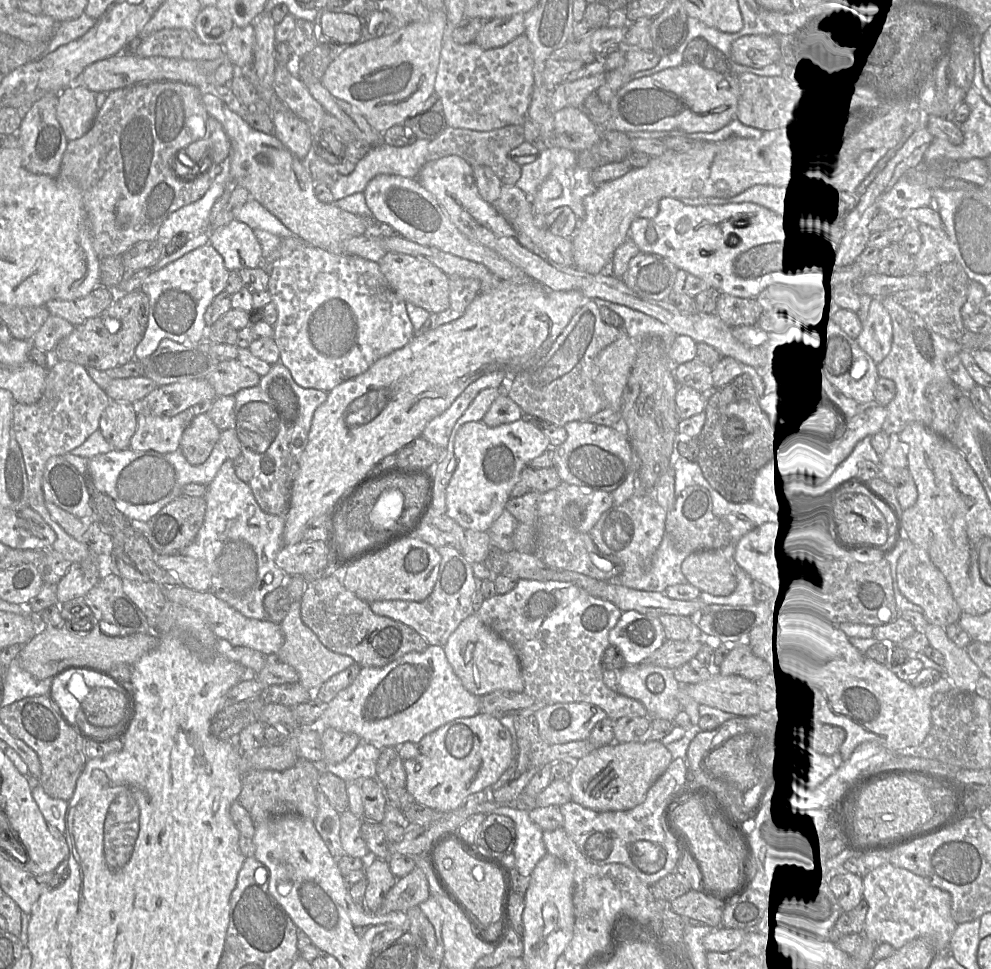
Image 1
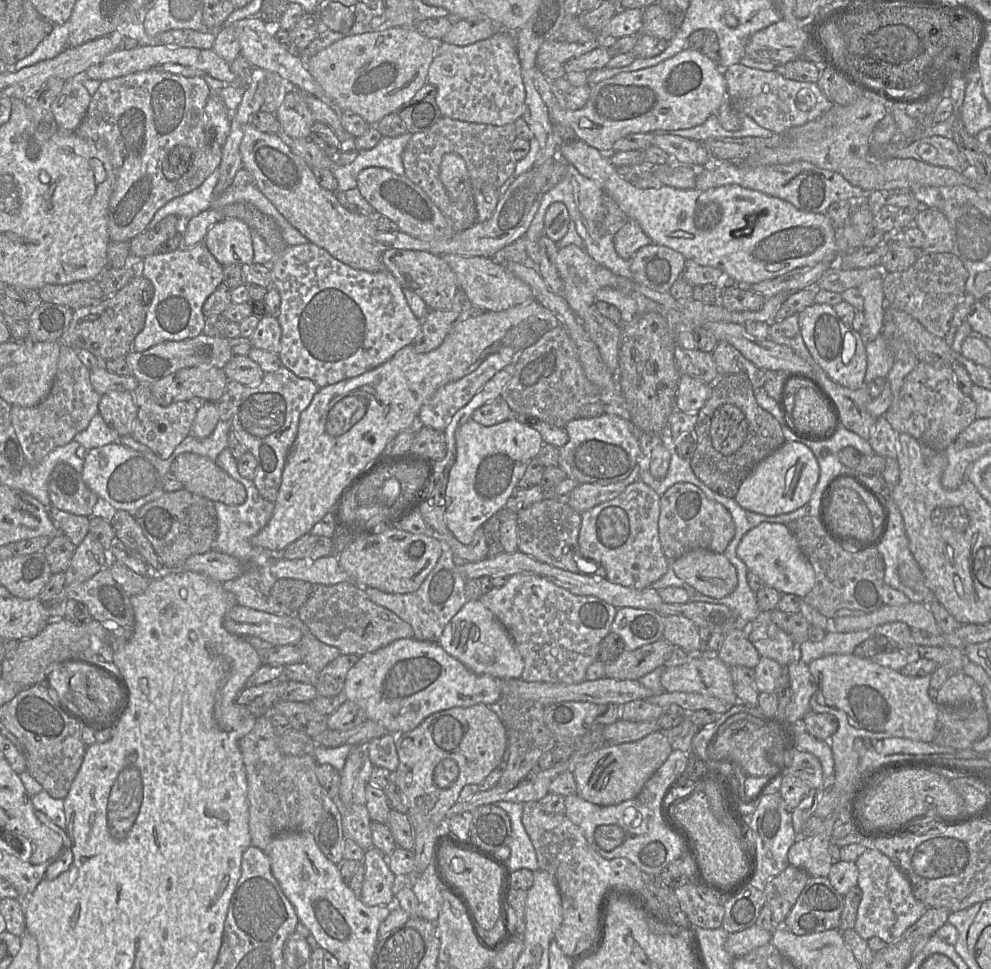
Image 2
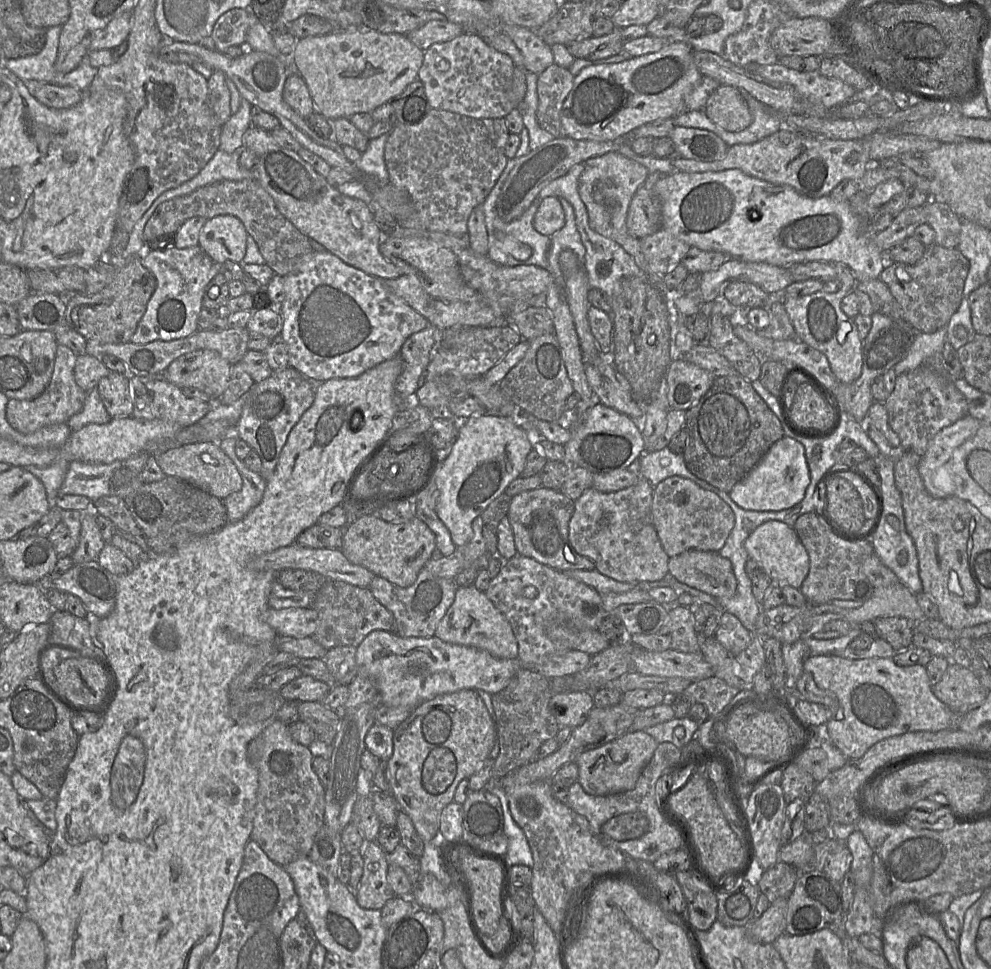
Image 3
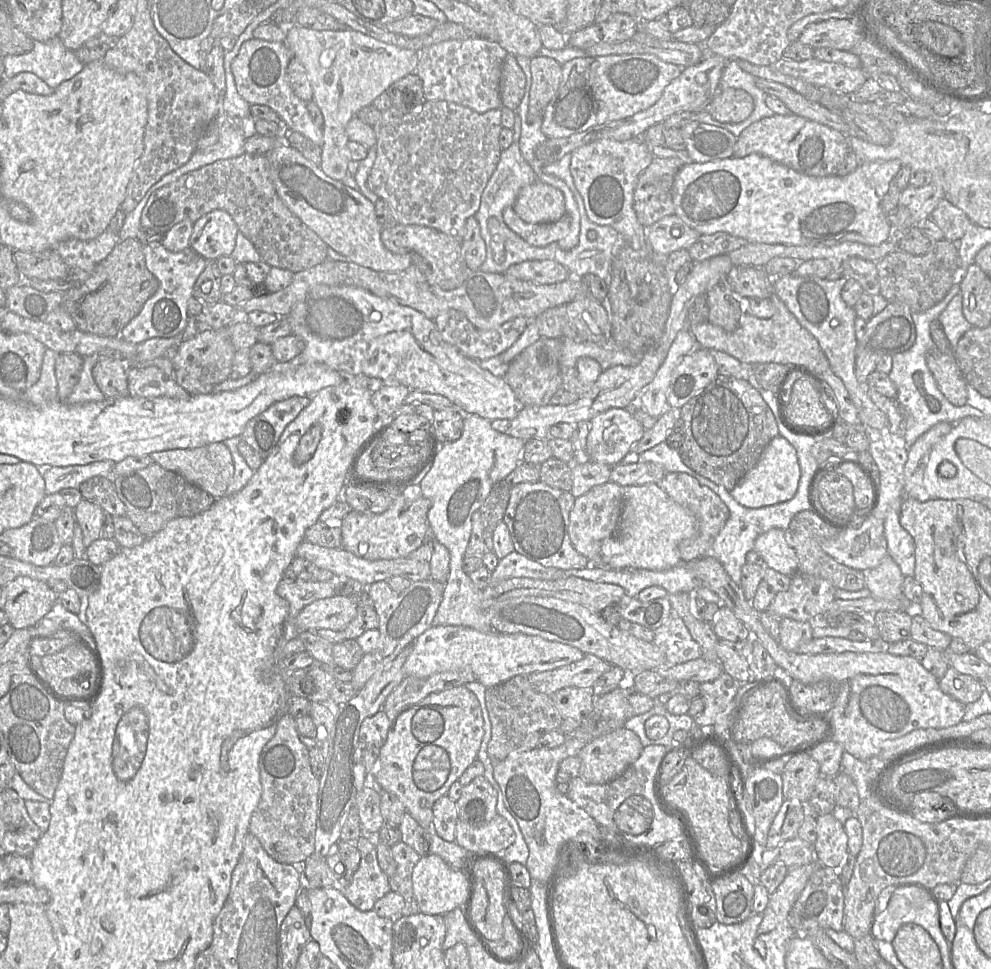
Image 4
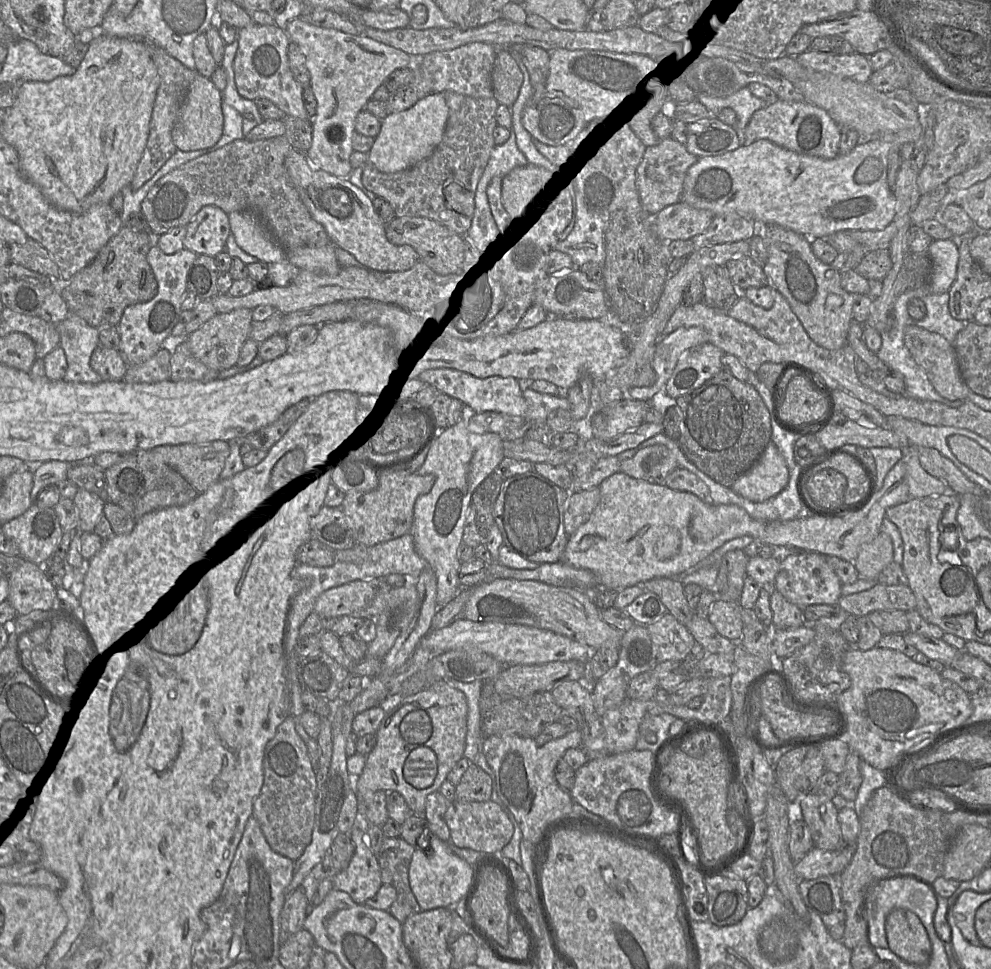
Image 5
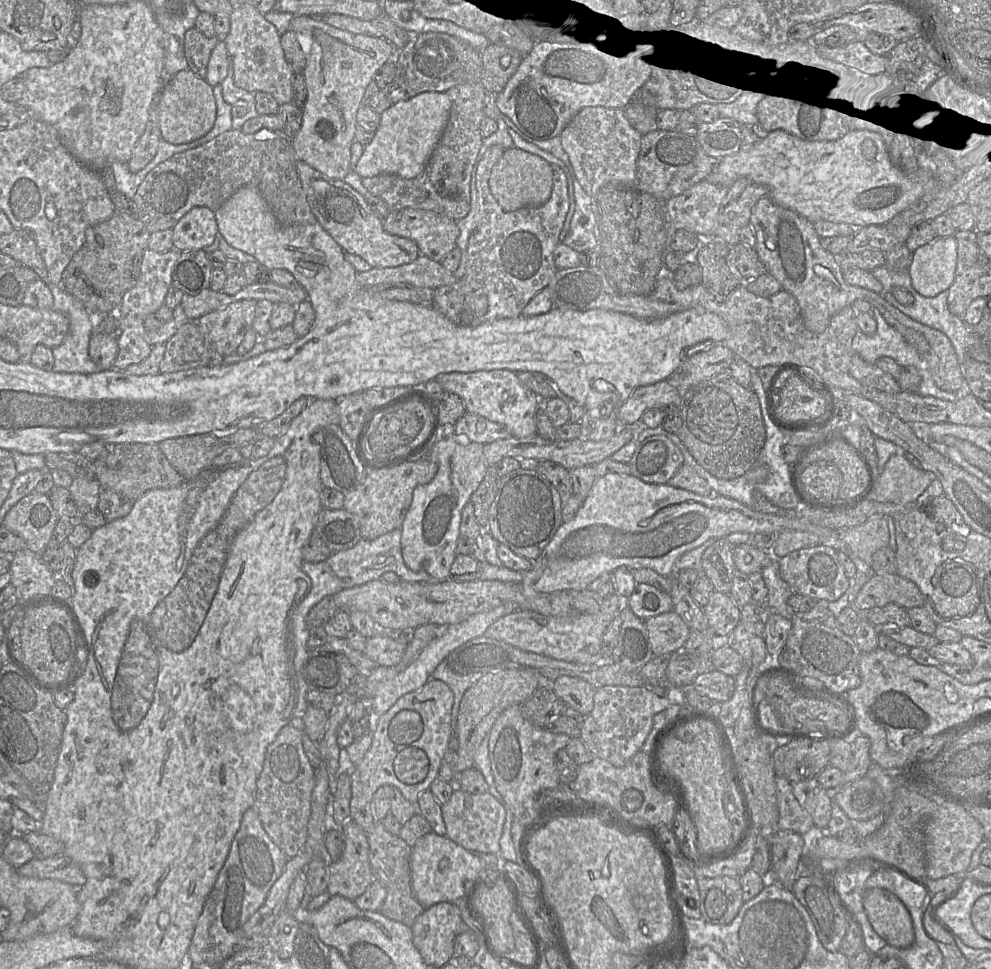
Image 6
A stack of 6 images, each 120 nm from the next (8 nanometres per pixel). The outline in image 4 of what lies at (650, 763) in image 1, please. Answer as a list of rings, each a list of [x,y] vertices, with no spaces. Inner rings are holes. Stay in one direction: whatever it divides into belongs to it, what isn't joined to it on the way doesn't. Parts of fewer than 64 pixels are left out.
[[[624,727],[592,739],[579,752],[579,776],[589,784],[605,784],[621,776],[638,759],[643,746],[639,737]]]

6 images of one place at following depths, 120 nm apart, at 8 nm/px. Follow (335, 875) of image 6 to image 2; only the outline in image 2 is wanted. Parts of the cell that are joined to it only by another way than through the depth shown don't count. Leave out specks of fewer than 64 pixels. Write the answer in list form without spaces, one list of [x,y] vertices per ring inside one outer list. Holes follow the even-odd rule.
[[[372,846],[365,851],[363,862],[365,875],[360,900],[369,907],[394,905],[394,887],[399,878],[390,870],[387,856]]]

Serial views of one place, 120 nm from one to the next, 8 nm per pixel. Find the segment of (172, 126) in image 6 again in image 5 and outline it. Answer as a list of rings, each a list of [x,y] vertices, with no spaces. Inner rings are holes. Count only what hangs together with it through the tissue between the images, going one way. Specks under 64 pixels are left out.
[[[198,74],[190,84],[179,110],[178,119],[171,131],[172,141],[181,151],[195,151],[214,146],[222,136],[224,117],[222,92],[209,78]]]

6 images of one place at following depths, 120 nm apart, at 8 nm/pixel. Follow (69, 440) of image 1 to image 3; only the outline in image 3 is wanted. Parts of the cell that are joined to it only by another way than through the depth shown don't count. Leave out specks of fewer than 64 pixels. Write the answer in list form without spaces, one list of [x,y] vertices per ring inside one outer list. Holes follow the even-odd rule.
[[[58,344],[53,374],[45,390],[31,400],[9,400],[6,407],[6,418],[12,428],[22,434],[31,434],[46,426],[67,423],[72,416],[82,410],[86,392],[75,382],[76,359],[77,355],[70,348]]]

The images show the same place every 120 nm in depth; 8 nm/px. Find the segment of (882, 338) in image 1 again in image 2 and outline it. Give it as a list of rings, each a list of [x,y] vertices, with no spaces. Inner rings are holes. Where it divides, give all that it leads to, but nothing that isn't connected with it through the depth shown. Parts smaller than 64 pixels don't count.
[[[882,277],[862,283],[857,290],[864,299],[865,327],[860,334],[866,343],[882,333],[885,323],[886,298],[882,289]]]

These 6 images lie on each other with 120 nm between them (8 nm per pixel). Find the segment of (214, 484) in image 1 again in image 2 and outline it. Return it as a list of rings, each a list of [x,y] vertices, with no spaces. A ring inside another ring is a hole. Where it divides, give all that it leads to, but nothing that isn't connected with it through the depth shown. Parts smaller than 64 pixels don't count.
[[[228,447],[218,455],[217,465],[227,472],[233,479],[240,482],[246,490],[245,502],[240,505],[227,505],[222,502],[214,502],[218,518],[217,536],[212,544],[211,550],[216,550],[240,560],[245,570],[235,580],[226,581],[222,585],[226,590],[233,594],[238,605],[264,611],[274,615],[295,614],[288,607],[277,602],[271,589],[276,582],[275,576],[271,572],[271,565],[277,557],[277,553],[268,549],[254,546],[251,539],[269,522],[273,515],[275,504],[263,498],[256,488],[253,480],[244,478],[240,475],[235,459]]]

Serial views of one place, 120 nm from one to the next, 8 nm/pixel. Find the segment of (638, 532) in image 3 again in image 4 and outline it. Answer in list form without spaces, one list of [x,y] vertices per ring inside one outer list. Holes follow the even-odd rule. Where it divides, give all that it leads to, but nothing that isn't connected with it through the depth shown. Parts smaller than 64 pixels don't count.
[[[612,481],[594,486],[582,496],[575,498],[569,513],[569,538],[576,551],[587,558],[590,566],[604,567],[601,559],[601,545],[604,540],[616,533],[623,501],[624,487]]]

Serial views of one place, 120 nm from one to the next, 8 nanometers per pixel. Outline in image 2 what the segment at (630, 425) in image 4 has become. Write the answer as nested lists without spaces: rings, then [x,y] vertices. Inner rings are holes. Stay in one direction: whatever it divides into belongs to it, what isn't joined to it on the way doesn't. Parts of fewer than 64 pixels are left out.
[[[604,413],[596,418],[576,418],[568,422],[564,428],[568,434],[568,442],[559,448],[560,467],[567,478],[573,479],[578,484],[609,485],[626,479],[638,463],[640,443],[629,430],[627,422],[615,414]]]

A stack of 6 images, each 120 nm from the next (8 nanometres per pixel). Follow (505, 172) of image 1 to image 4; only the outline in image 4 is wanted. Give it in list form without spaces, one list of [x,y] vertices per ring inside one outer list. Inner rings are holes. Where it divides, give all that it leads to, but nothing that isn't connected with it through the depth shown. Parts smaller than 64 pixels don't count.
[[[426,100],[403,114],[398,122],[377,127],[376,159],[367,186],[387,202],[397,223],[434,228],[461,243],[466,221],[478,210],[482,193],[499,162],[502,128],[500,109],[478,113],[454,102]]]

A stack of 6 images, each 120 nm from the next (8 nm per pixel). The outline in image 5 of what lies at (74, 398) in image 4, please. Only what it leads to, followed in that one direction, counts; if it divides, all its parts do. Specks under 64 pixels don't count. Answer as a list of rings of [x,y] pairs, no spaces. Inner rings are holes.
[[[71,311],[56,327],[60,334],[59,347],[64,350],[67,360],[64,379],[93,384],[103,381],[90,365],[91,355],[99,346],[99,329]]]

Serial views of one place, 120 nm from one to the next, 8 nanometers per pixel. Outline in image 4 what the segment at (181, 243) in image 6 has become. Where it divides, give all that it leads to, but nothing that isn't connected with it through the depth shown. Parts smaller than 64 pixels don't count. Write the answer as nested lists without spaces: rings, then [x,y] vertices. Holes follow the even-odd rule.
[[[213,210],[193,224],[189,247],[207,261],[230,256],[235,248],[237,224],[224,210]]]

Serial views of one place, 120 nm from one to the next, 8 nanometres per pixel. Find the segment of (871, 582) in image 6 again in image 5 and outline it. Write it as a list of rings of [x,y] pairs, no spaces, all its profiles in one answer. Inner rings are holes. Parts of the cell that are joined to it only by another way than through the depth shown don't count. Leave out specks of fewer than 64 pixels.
[[[877,583],[869,590],[841,596],[837,605],[850,615],[861,617],[877,610],[914,610],[916,597],[908,585]]]

